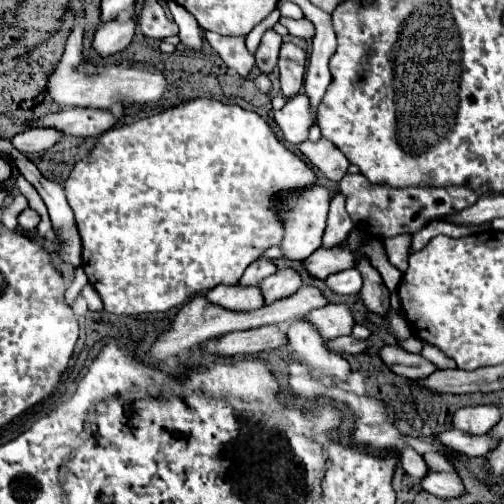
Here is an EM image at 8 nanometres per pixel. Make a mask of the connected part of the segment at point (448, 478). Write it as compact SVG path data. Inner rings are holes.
M425 452L423 454L429 472L419 480L421 488L433 496L439 498L449 498L449 496L459 496L463 494L463 484L455 474L453 464L447 460L447 456L437 454L437 452Z

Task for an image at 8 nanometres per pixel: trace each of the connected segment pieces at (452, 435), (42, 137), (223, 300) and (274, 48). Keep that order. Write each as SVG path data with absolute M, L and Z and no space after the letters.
M449 428L441 434L435 436L437 442L453 452L465 454L465 456L483 456L487 454L491 448L497 446L499 440L491 440L487 434L485 436L473 436L473 434L465 434L461 430Z
M37 128L37 130L25 130L11 138L13 148L17 148L23 154L39 154L49 150L63 134L53 128Z
M241 284L235 286L217 286L205 294L211 304L217 304L231 312L253 312L263 306L259 286L245 288Z
M267 30L261 38L261 44L259 44L257 52L255 52L255 62L257 62L257 68L261 72L269 74L275 68L279 48L281 48L281 36L275 34L273 30Z

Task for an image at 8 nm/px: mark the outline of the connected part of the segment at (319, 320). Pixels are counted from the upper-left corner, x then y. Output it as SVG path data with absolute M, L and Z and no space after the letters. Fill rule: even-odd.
M327 304L323 308L311 310L303 318L317 328L323 340L333 340L333 338L351 334L351 328L355 324L353 314L345 304Z

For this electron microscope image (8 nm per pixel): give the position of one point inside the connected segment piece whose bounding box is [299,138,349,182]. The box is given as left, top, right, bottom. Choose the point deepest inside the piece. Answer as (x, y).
(329, 159)

